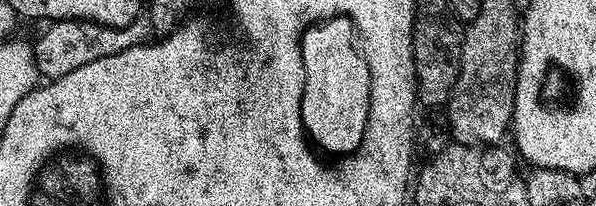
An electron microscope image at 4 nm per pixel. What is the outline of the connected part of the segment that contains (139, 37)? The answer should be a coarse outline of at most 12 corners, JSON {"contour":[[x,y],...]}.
{"contour":[[58,20],[34,42],[40,76],[59,79],[146,42],[127,27]]}

